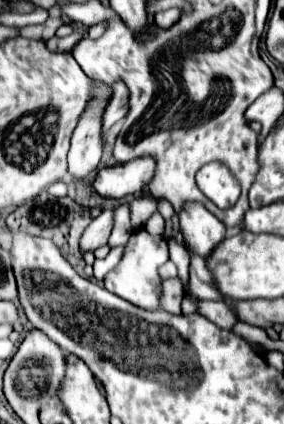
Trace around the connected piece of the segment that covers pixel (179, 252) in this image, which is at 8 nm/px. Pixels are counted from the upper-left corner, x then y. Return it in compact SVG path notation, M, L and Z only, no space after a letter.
M174 237L168 239L170 241L170 259L176 263L178 267L178 277L184 285L184 295L188 295L188 267L190 267L190 259L188 259L188 253L182 245L178 245L174 241Z

